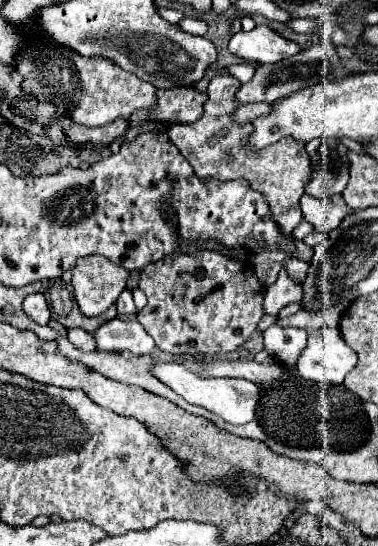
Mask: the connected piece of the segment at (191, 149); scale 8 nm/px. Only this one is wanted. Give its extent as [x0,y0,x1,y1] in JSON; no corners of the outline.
[169,76,311,238]

